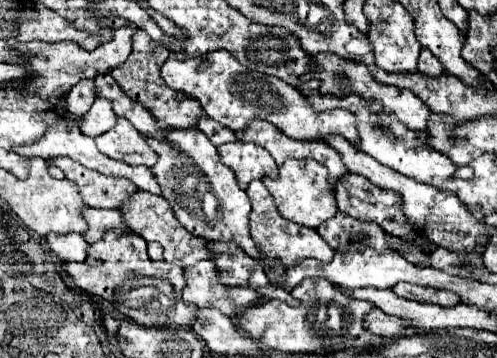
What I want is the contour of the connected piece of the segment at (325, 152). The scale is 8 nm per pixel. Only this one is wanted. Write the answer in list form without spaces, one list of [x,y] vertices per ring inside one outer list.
[[[253,118],[251,122],[247,122],[247,126],[241,132],[241,140],[253,142],[253,144],[265,148],[275,158],[277,166],[281,166],[288,158],[313,158],[313,160],[325,164],[329,170],[331,186],[343,174],[347,174],[347,168],[343,166],[339,152],[333,150],[331,146],[327,146],[325,142],[299,142],[299,140],[287,138],[281,130],[275,130],[275,126],[271,126],[271,122],[265,122],[261,118]]]

